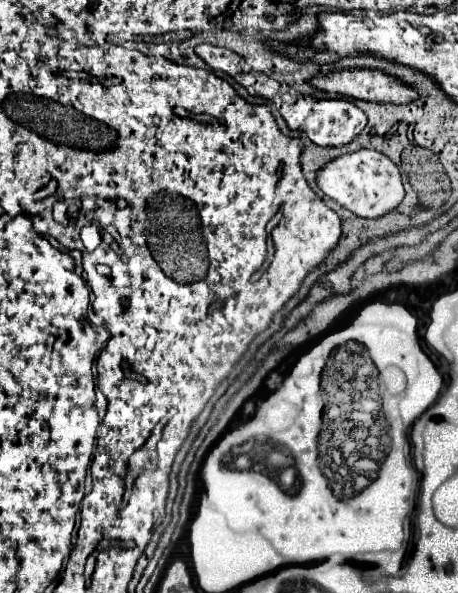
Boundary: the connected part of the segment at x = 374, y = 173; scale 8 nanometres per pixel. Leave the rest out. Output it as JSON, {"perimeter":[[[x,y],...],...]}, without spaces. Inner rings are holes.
{"perimeter":[[[360,149],[326,163],[318,171],[318,187],[330,199],[358,217],[382,217],[396,209],[404,199],[404,187],[398,167],[392,163],[392,159],[374,149]]]}

